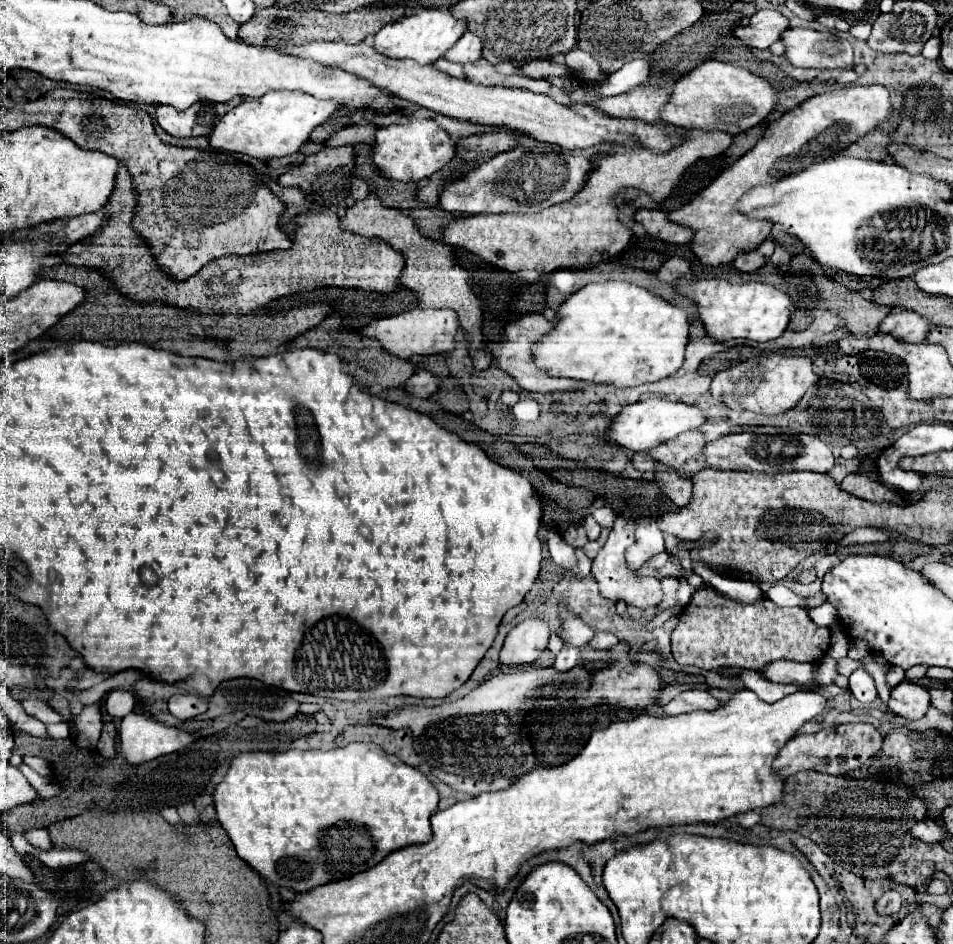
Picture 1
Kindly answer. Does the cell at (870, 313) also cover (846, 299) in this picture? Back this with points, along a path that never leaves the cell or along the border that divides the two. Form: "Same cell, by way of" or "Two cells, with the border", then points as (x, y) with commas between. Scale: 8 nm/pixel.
Same cell, by way of (860, 302)

